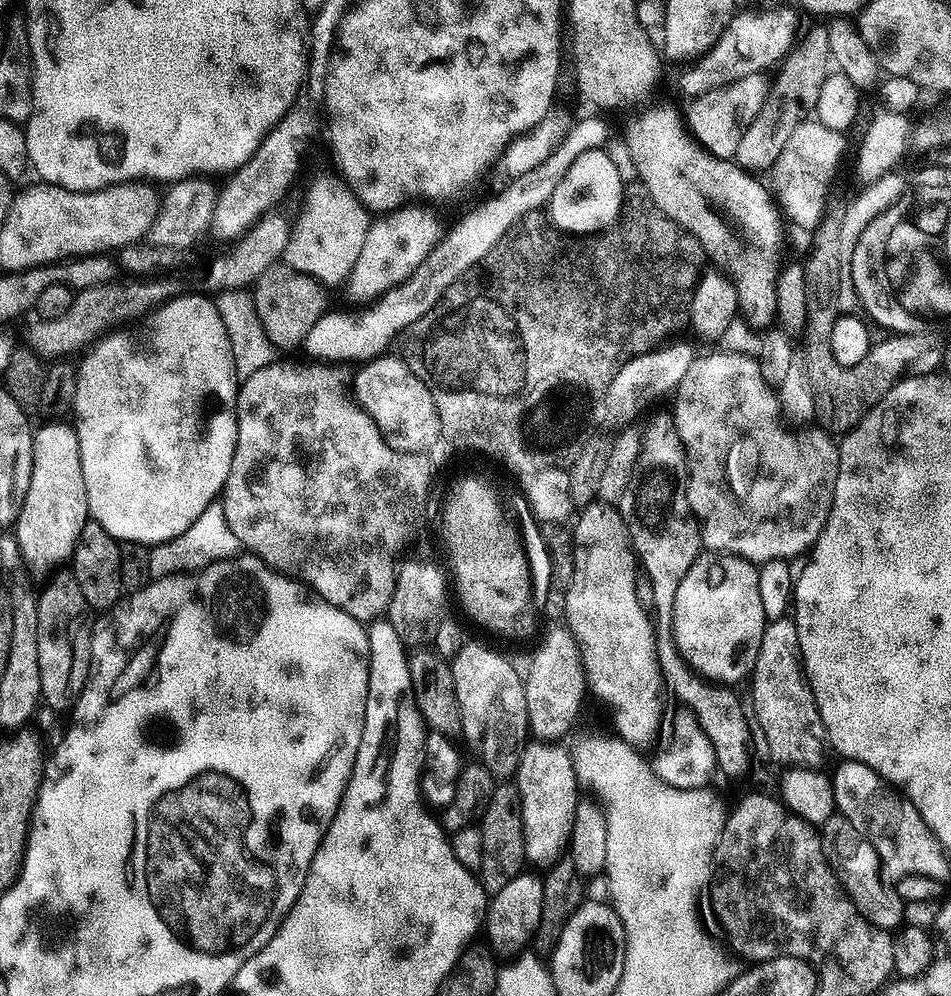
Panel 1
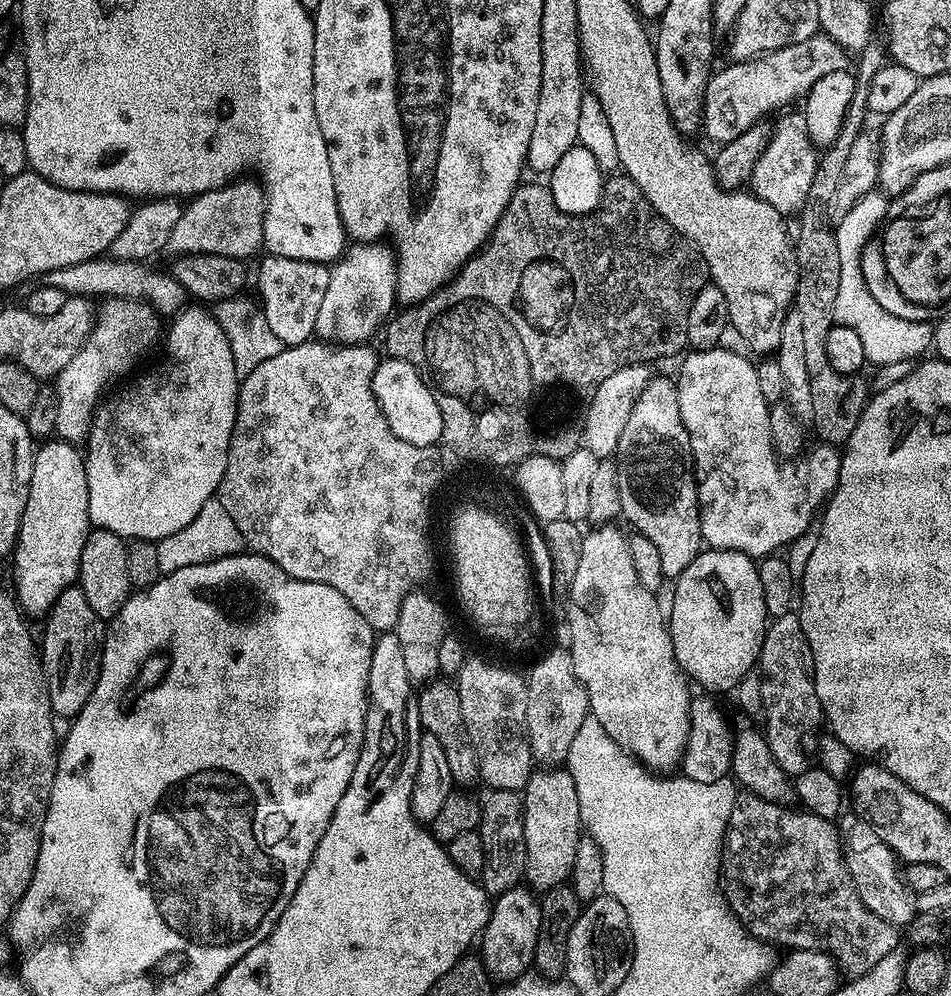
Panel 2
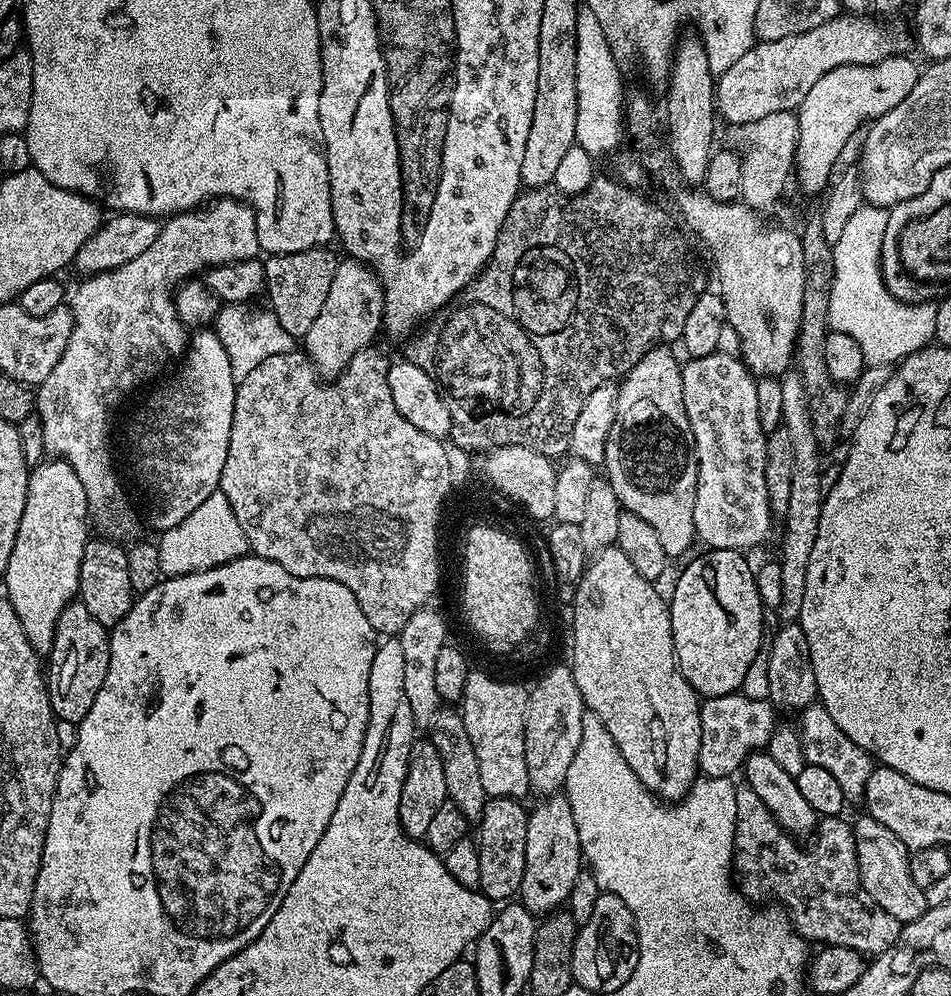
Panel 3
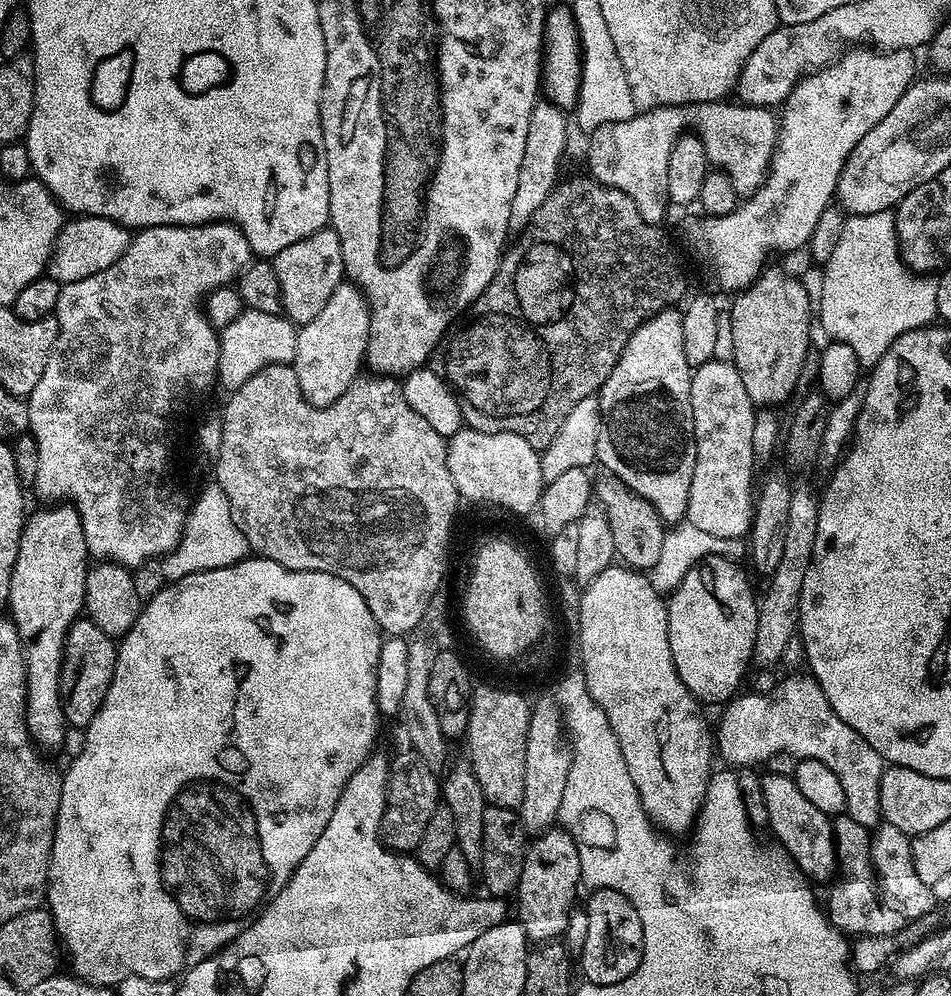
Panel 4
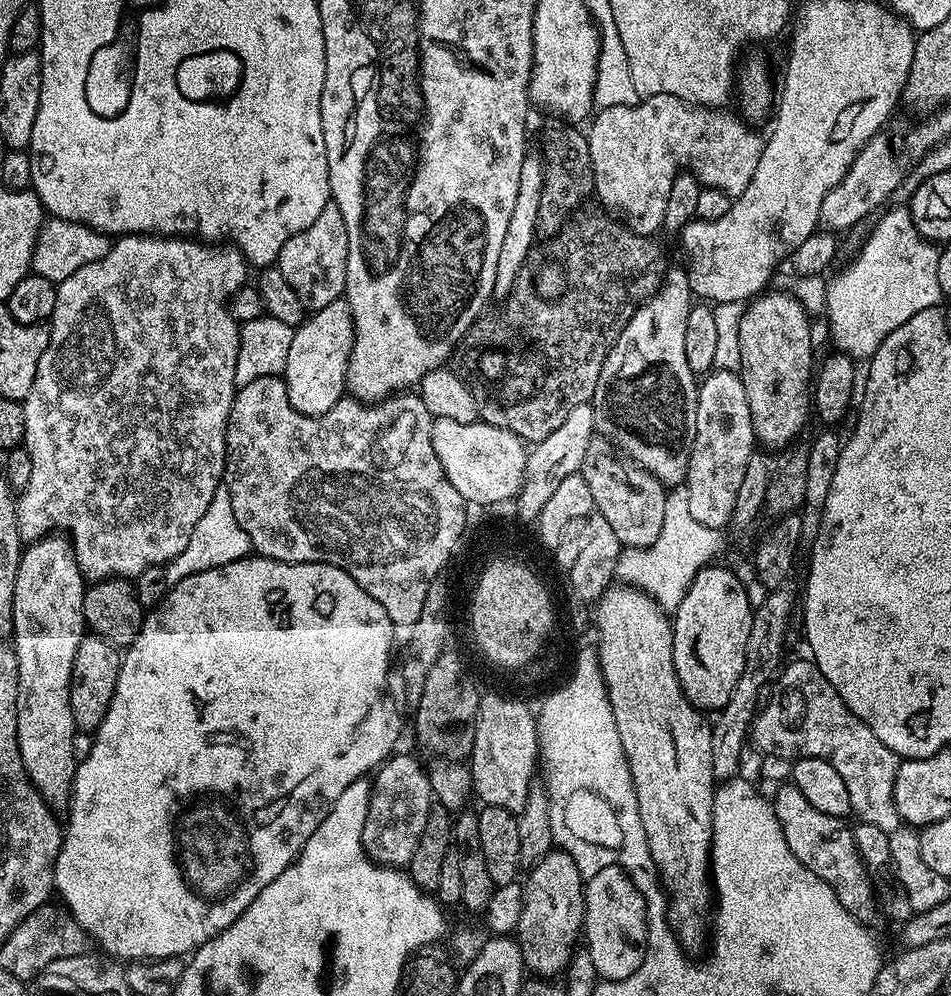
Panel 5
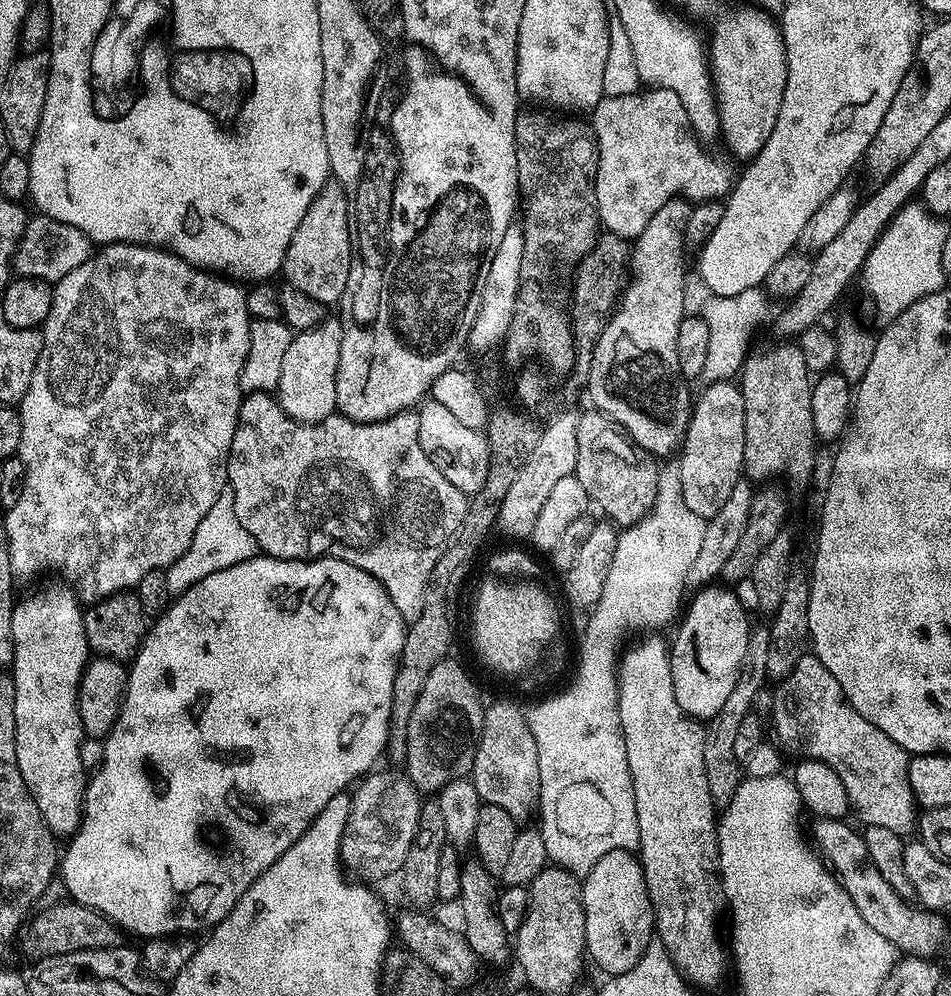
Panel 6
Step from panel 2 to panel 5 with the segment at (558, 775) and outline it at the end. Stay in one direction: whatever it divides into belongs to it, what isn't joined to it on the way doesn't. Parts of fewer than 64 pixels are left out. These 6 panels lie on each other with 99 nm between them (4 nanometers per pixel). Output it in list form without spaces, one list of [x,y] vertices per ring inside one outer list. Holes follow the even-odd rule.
[[[553,850],[545,854],[538,863],[527,869],[528,877],[523,877],[522,918],[518,918],[514,936],[518,941],[521,958],[525,969],[540,978],[556,978],[567,969],[568,960],[582,936],[584,926],[584,889],[585,877],[581,876],[578,866],[574,866],[574,858],[563,850]]]

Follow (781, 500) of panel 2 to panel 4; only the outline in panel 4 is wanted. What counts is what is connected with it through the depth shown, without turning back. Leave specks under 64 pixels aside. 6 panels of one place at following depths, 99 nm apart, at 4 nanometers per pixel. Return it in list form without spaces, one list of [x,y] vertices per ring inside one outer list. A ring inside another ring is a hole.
[[[715,358],[699,365],[692,373],[690,386],[690,402],[694,410],[694,438],[696,439],[696,461],[694,474],[690,482],[690,498],[688,499],[687,523],[698,526],[698,530],[706,530],[714,538],[726,538],[739,541],[747,537],[752,527],[754,511],[754,484],[752,488],[752,471],[754,471],[754,418],[757,409],[750,394],[746,394],[746,386],[742,386],[742,378],[736,365]]]

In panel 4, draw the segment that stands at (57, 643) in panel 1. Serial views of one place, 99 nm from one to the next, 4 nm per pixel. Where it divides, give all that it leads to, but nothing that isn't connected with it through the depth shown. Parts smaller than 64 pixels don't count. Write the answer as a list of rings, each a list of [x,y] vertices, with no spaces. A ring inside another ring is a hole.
[[[77,618],[70,626],[60,667],[60,701],[64,707],[65,721],[71,727],[87,729],[94,714],[98,714],[106,698],[106,690],[110,690],[110,682],[114,678],[117,647],[117,641],[98,630],[92,620]]]

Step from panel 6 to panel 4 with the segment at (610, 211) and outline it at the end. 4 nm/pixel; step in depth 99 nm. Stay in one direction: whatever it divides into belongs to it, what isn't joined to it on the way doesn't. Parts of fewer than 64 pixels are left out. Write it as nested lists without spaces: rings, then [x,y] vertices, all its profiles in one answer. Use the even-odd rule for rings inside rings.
[[[717,102],[692,106],[685,111],[680,106],[652,106],[647,110],[637,111],[626,122],[614,122],[591,133],[588,144],[588,168],[591,179],[605,188],[620,190],[638,206],[638,214],[647,224],[663,225],[664,215],[670,209],[668,191],[666,190],[666,169],[670,166],[670,152],[674,150],[676,139],[685,131],[688,116],[696,123],[695,131],[698,133],[702,146],[706,150],[706,158],[713,169],[724,172],[734,182],[737,197],[752,196],[768,176],[768,167],[772,164],[772,155],[776,153],[776,137],[778,135],[778,116],[775,111],[767,108],[753,108],[739,102]]]

